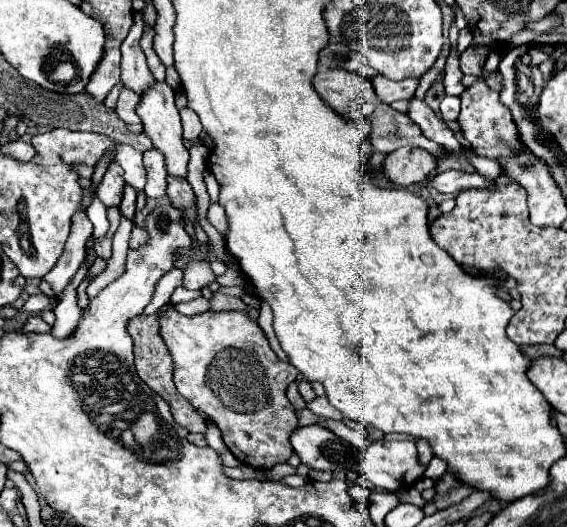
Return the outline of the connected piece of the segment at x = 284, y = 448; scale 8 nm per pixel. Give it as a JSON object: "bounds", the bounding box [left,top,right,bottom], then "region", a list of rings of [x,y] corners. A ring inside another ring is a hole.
{"bounds":[158,305,298,469],"region":[[[172,305],[170,307],[162,307],[158,311],[158,323],[160,323],[160,337],[164,339],[164,345],[168,347],[168,353],[172,357],[172,363],[174,363],[174,385],[176,389],[198,409],[198,411],[204,411],[216,425],[218,429],[222,431],[222,439],[226,443],[226,447],[246,465],[254,467],[254,469],[270,469],[274,467],[276,463],[284,463],[288,461],[288,457],[292,455],[292,445],[290,445],[290,435],[296,431],[298,427],[298,417],[290,405],[290,401],[286,399],[286,387],[298,377],[298,369],[292,367],[290,363],[284,363],[276,357],[276,353],[272,351],[264,331],[260,329],[260,325],[250,319],[248,313],[244,311],[206,311],[206,313],[200,313],[200,315],[194,315],[194,317],[186,317],[186,315],[180,315]]]}

